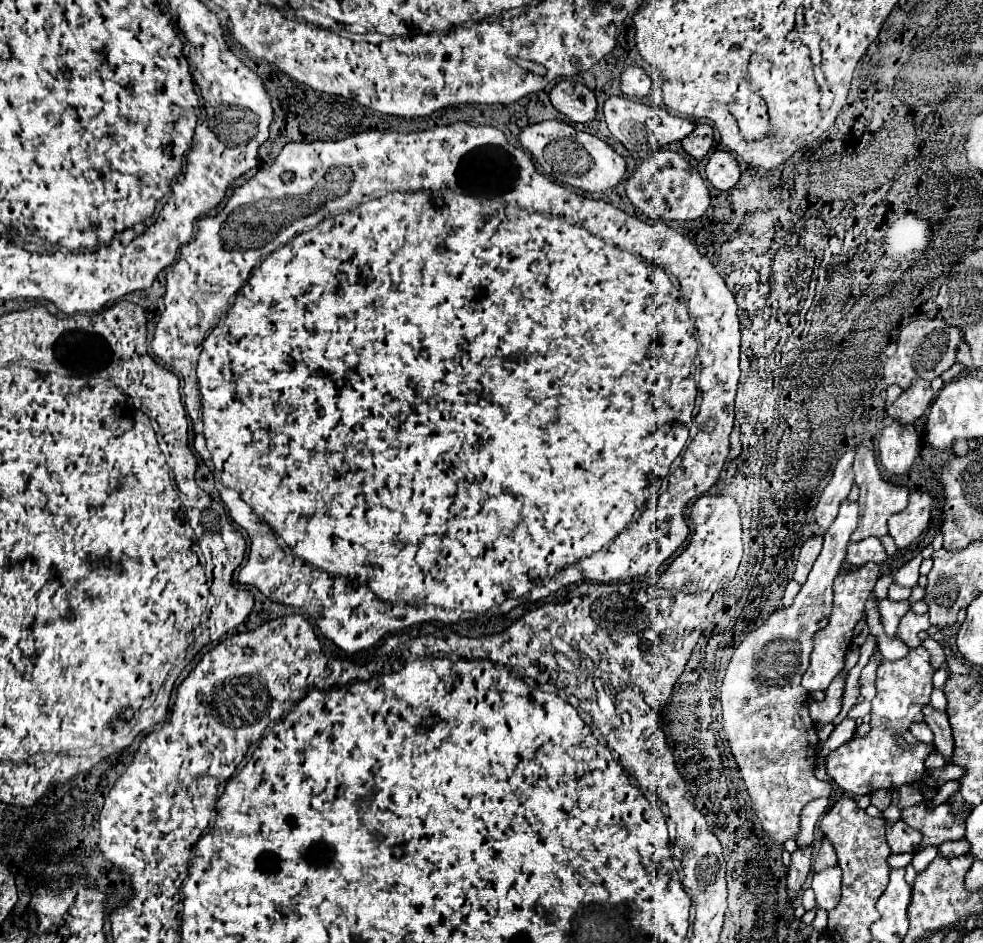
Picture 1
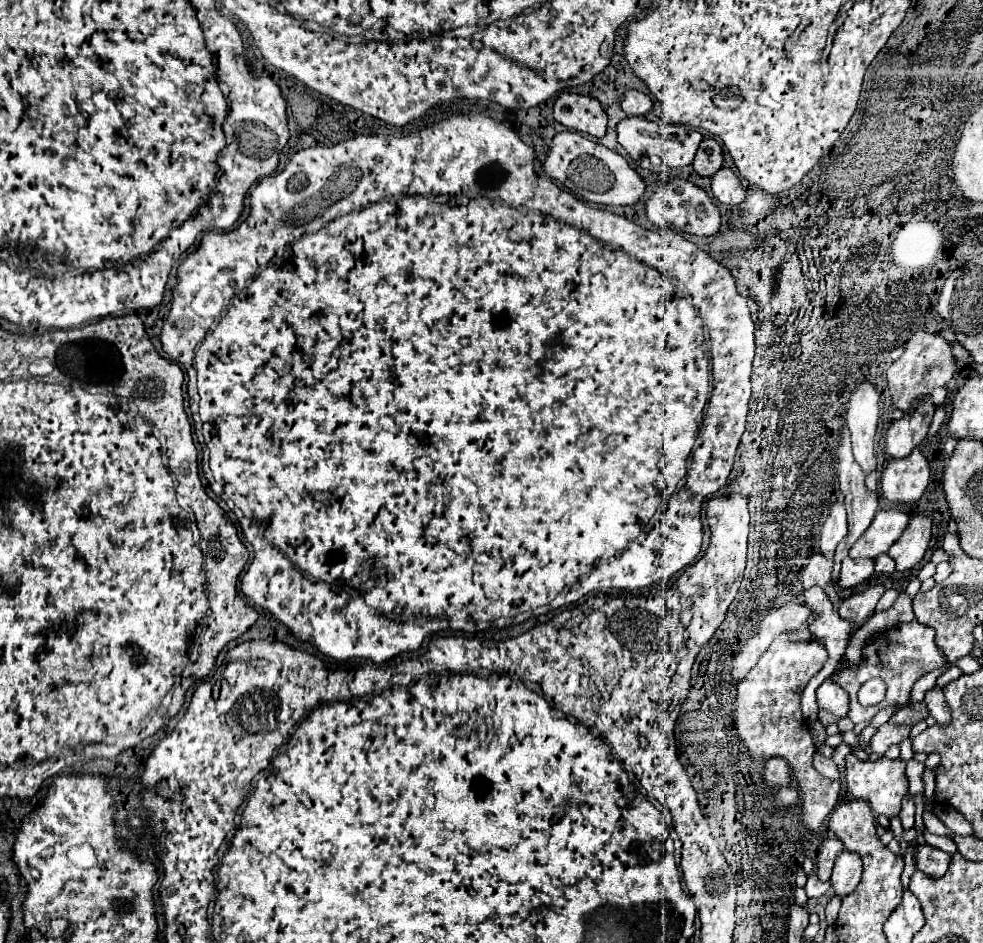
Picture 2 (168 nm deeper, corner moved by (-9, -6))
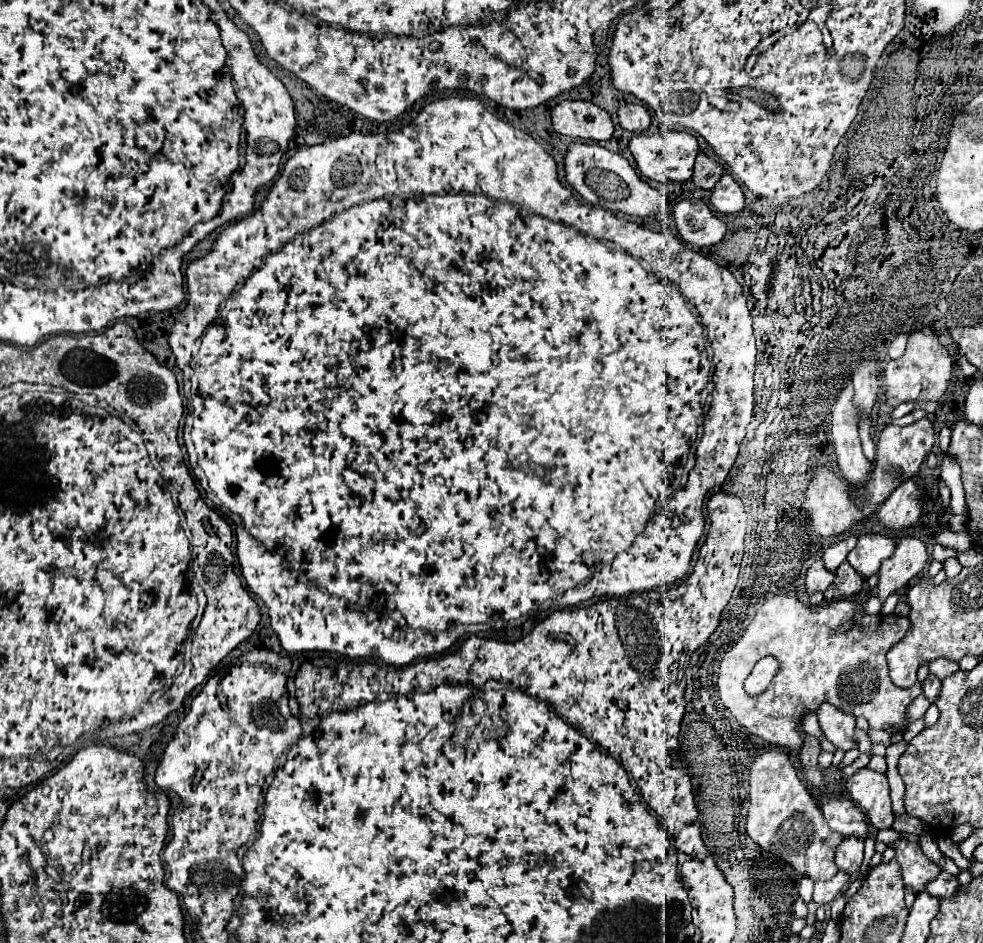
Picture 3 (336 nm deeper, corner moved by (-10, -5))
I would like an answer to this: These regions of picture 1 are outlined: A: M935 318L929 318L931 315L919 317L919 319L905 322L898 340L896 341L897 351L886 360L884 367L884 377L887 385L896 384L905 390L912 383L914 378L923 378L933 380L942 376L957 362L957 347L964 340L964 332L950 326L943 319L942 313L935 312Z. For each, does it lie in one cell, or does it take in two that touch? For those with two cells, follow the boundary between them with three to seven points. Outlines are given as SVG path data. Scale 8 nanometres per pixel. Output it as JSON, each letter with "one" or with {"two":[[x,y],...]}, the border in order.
{"A":"one"}

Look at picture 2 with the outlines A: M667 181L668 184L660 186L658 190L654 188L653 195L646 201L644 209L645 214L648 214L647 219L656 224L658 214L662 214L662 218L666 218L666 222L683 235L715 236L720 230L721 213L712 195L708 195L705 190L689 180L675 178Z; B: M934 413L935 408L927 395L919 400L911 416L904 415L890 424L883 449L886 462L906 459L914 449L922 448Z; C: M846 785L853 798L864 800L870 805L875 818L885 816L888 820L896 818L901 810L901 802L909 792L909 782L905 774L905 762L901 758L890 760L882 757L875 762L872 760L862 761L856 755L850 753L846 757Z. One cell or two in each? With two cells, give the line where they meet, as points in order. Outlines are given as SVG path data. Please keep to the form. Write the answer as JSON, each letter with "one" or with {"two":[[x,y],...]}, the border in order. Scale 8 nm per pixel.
{"A":"one","B":"one","C":"one"}

